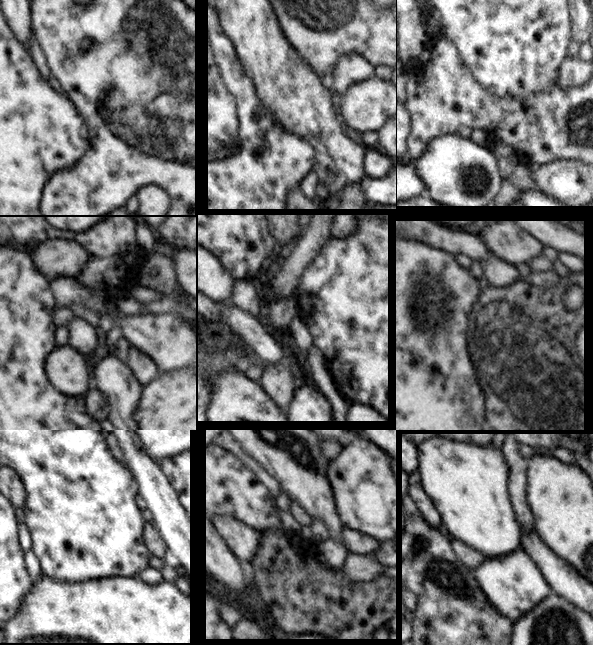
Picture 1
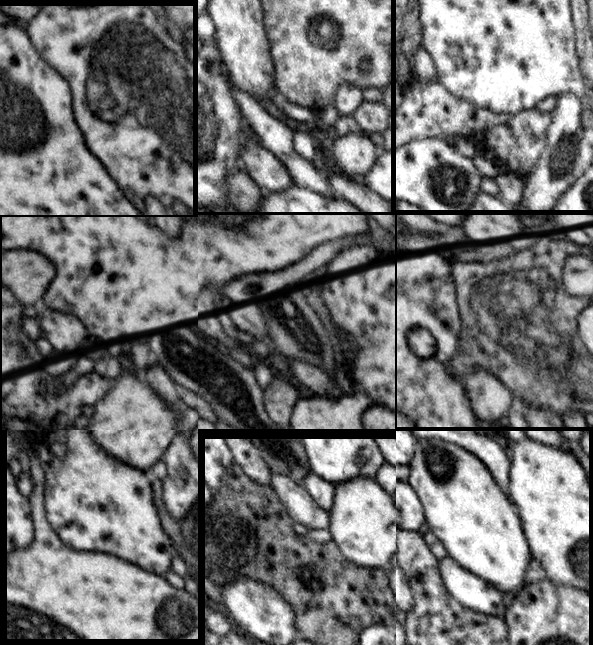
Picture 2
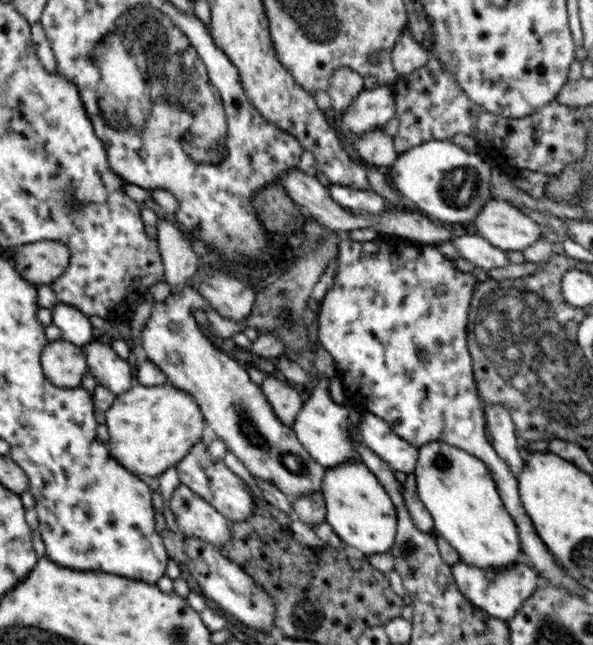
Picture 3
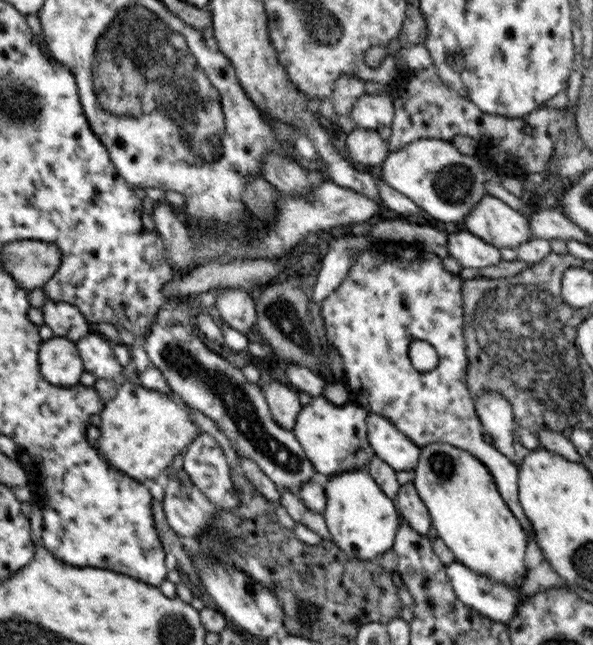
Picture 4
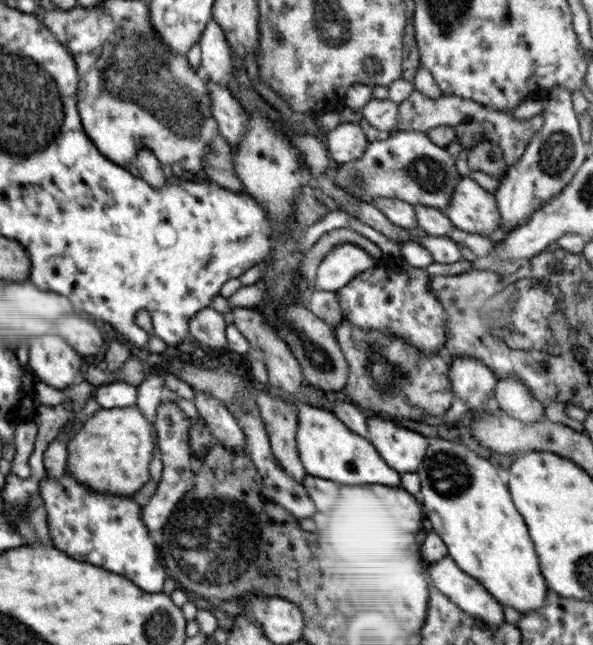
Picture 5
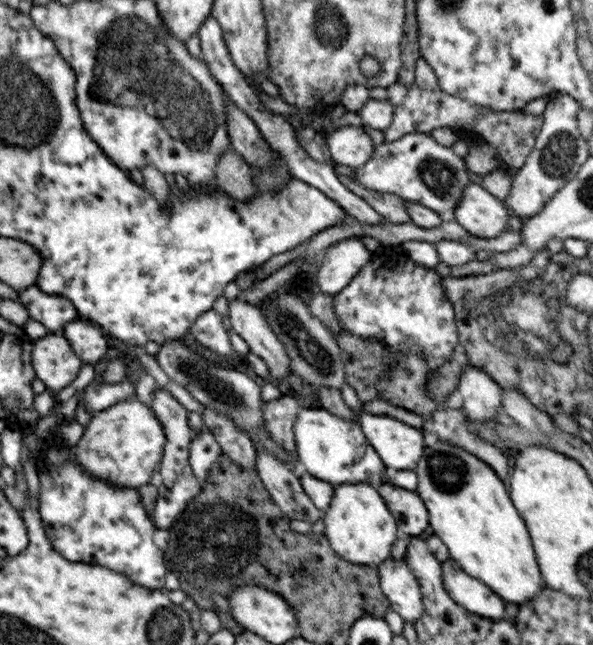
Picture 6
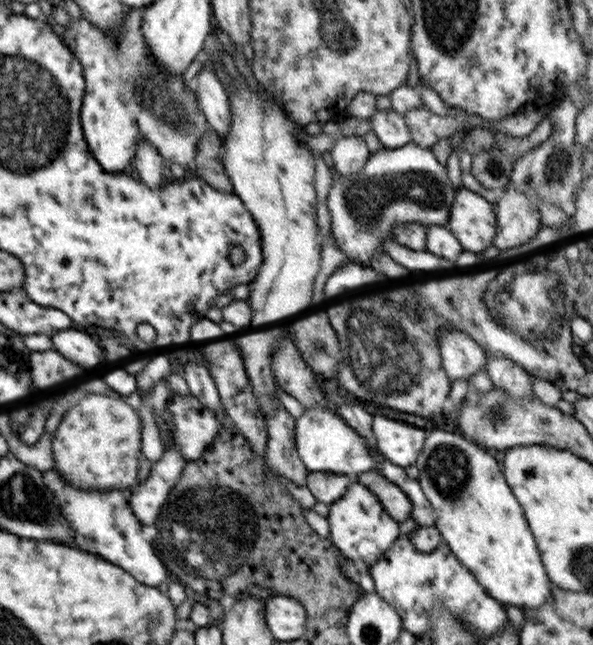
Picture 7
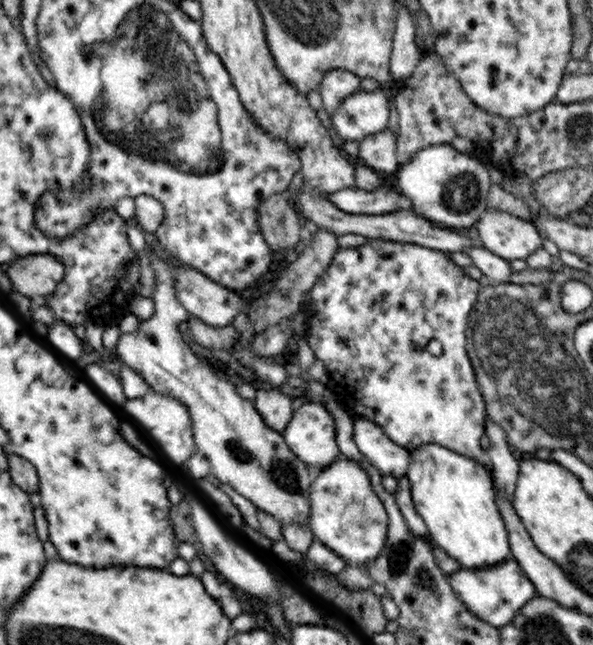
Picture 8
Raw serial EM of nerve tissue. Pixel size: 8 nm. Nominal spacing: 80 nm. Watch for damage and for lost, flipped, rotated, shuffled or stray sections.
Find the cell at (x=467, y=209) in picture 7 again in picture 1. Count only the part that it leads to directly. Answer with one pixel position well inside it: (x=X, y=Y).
(x=507, y=241)

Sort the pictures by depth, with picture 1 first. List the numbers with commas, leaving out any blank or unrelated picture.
1, 8, 3, 4, 2, 6, 5, 7

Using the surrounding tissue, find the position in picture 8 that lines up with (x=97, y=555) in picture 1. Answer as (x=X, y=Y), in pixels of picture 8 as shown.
(x=118, y=547)

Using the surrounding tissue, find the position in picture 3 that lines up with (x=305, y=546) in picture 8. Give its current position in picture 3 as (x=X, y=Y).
(x=320, y=532)

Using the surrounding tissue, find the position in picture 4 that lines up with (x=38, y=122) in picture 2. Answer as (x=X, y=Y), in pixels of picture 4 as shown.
(x=41, y=108)

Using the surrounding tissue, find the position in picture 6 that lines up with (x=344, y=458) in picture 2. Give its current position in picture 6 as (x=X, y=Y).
(x=338, y=457)

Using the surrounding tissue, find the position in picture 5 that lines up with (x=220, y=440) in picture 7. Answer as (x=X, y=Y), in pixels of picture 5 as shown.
(x=222, y=447)

